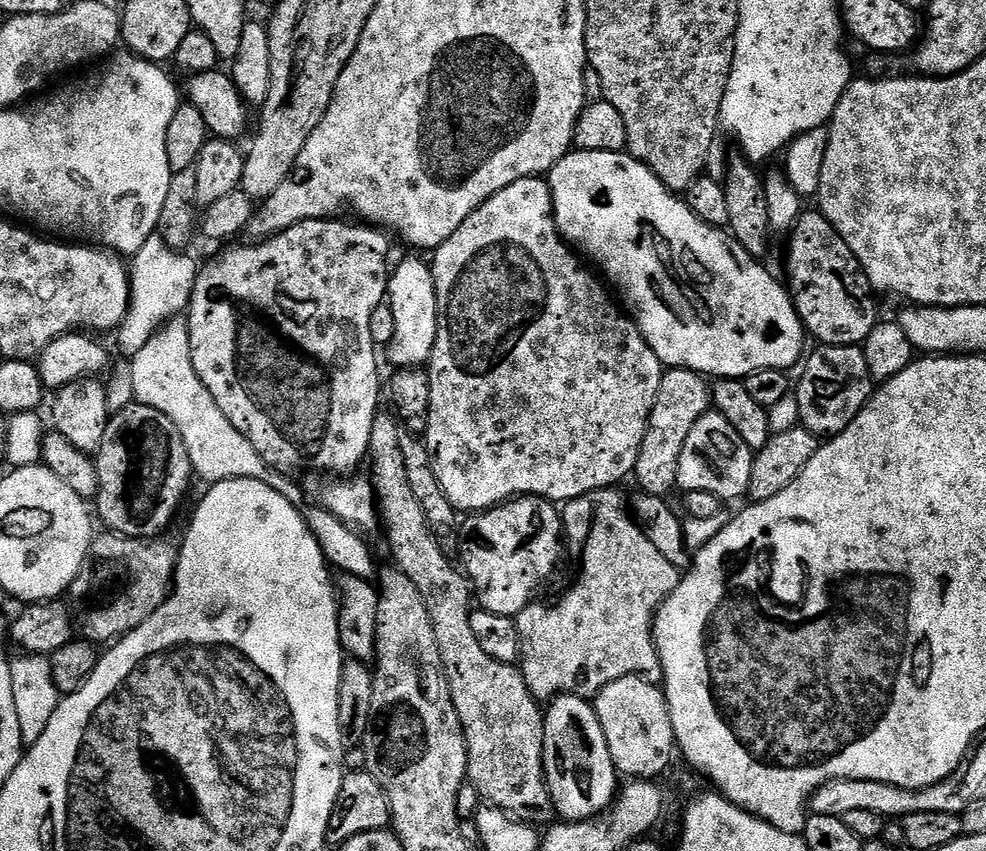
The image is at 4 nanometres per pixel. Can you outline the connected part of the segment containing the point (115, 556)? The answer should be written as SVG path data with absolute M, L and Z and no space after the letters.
M97 535L92 542L92 573L90 568L87 575L81 574L70 589L71 595L78 599L92 600L92 605L81 614L80 620L78 616L78 632L83 639L97 646L119 640L142 626L150 614L161 608L173 587L178 559L177 545L164 540L168 538L135 540L133 536L104 535L108 536Z

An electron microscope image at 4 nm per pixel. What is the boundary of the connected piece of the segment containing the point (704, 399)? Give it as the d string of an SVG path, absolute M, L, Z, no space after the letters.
M668 368L662 382L658 386L658 398L654 402L654 410L648 419L648 429L642 438L642 446L638 450L638 462L634 480L637 480L639 491L655 496L667 497L671 488L677 487L678 462L682 454L682 446L686 446L686 438L690 438L690 430L702 417L710 411L710 384L699 372L692 372L689 368Z

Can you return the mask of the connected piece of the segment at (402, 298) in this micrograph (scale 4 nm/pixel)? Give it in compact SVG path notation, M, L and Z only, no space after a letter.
M404 260L391 269L388 277L386 303L394 314L394 338L386 345L393 369L419 368L432 359L434 342L438 338L438 298L432 269L420 260Z

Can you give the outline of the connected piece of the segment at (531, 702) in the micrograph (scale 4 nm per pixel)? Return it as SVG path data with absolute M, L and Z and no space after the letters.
M377 411L374 430L370 430L368 456L370 464L372 460L372 488L376 491L382 532L388 535L388 544L396 559L393 560L395 567L401 568L410 582L418 586L418 594L422 594L422 602L426 602L426 614L430 614L430 626L434 626L454 710L458 710L466 738L467 783L476 787L481 801L501 808L515 820L533 826L551 825L554 820L552 795L544 777L544 712L530 694L519 667L498 662L486 654L478 638L474 638L474 630L470 630L470 614L474 610L470 581L440 549L424 504L414 496L407 477L400 445L401 425L391 411L384 411Z

